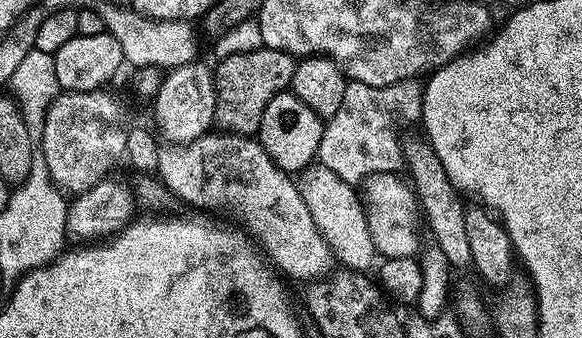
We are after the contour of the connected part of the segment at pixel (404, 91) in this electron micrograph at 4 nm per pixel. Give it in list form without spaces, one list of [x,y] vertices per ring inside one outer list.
[[[417,78],[391,86],[367,86],[349,80],[339,111],[324,121],[323,138],[317,151],[319,164],[352,186],[359,185],[360,180],[368,181],[378,173],[400,173],[407,160],[401,149],[401,135],[412,124],[420,125],[424,89],[424,83]]]

